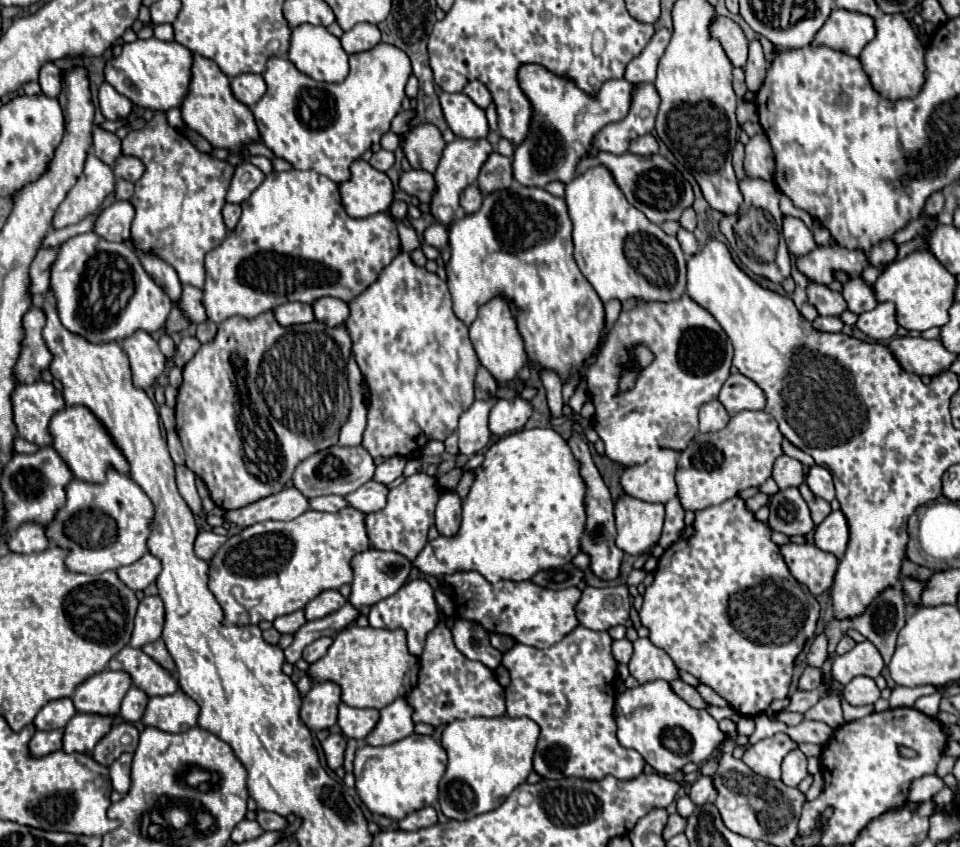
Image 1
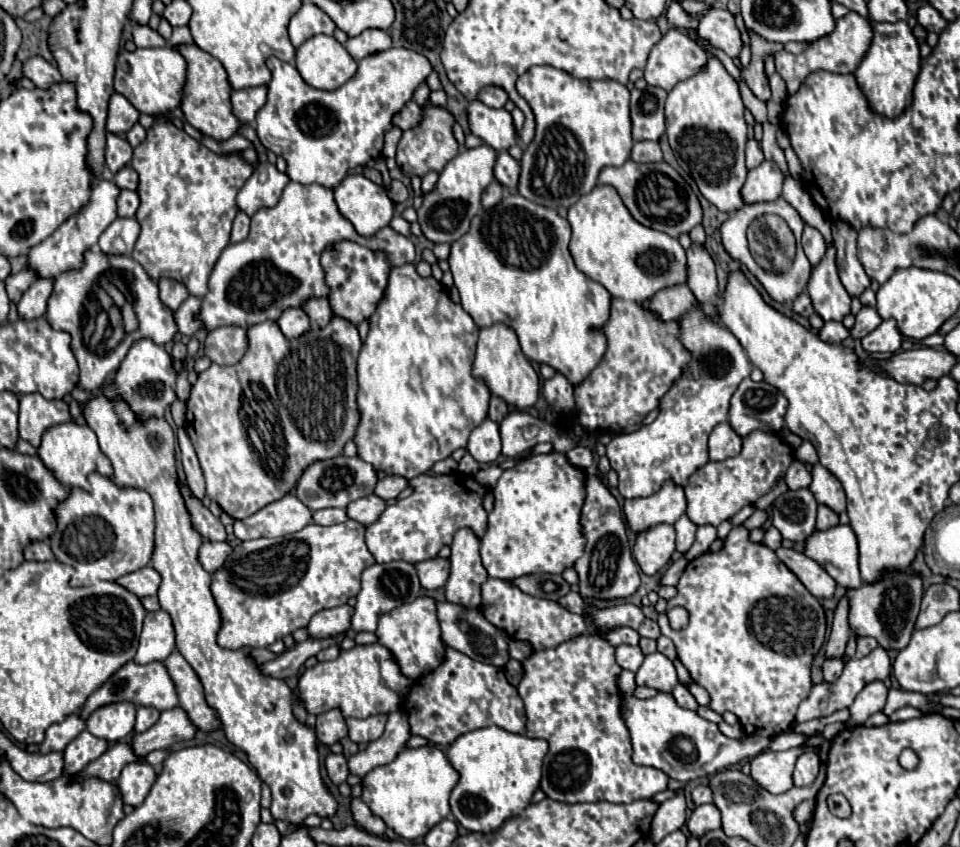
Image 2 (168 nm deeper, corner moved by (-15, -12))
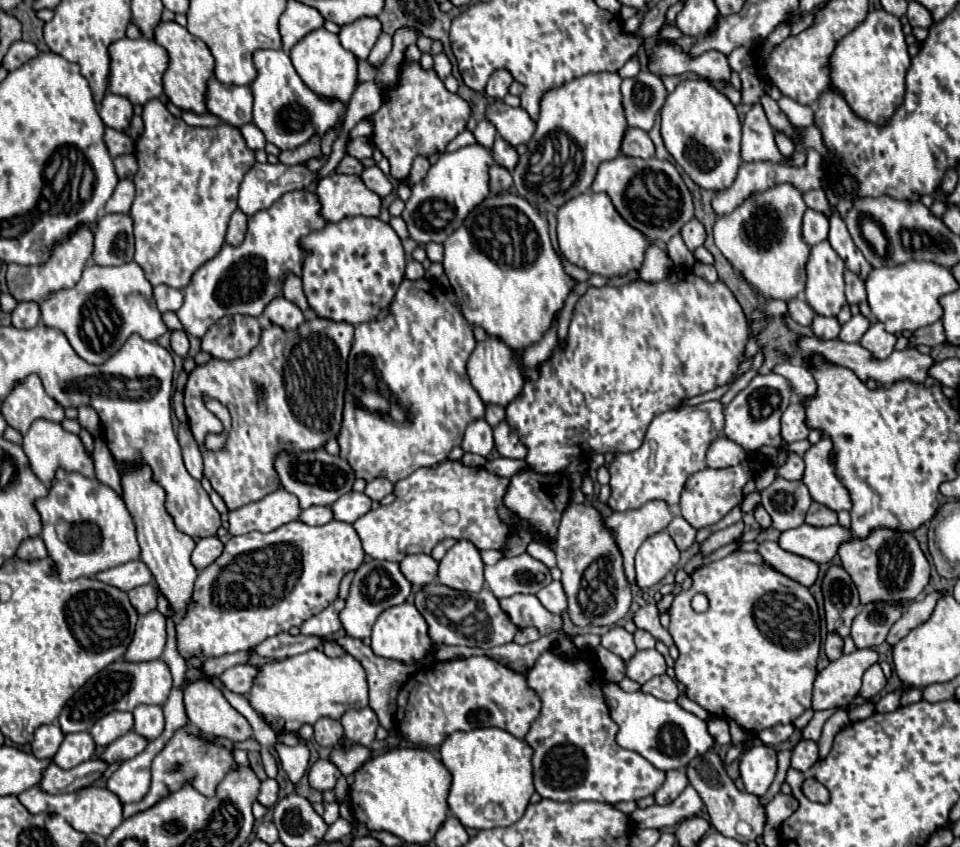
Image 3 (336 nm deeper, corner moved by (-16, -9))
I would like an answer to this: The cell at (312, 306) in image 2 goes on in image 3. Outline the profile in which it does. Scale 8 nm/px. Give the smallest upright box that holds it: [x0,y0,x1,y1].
[282,274,308,310]

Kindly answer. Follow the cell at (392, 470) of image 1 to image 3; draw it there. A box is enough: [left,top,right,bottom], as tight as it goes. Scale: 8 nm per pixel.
[364,478,392,502]

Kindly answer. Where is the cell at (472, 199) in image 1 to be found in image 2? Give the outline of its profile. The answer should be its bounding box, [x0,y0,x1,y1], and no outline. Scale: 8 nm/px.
[481,181,503,209]

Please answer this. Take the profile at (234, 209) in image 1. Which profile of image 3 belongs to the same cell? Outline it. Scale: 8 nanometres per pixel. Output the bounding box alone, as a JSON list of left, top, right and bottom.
[226,210,248,246]

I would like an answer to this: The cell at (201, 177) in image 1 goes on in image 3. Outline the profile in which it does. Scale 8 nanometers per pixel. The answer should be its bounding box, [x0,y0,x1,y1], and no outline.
[130,98,256,290]

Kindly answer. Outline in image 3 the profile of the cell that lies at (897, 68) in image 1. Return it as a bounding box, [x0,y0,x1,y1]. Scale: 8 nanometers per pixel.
[830,10,910,126]

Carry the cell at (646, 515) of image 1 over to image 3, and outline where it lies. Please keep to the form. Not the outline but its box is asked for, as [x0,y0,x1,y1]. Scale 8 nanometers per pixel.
[636,532,680,588]

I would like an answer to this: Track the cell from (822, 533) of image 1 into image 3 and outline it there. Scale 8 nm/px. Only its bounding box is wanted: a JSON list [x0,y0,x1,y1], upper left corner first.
[778,524,852,562]

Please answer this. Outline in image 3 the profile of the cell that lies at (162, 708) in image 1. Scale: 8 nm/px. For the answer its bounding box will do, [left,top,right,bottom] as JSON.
[98,732,148,764]

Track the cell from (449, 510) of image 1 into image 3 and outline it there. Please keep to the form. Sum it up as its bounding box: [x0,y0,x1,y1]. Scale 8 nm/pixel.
[436,540,484,592]

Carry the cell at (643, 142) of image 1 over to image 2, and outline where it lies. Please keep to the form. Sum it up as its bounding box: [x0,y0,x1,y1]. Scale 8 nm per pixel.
[631,141,663,163]

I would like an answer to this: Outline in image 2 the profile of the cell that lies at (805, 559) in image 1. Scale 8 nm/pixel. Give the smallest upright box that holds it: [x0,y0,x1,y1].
[777,547,837,599]

